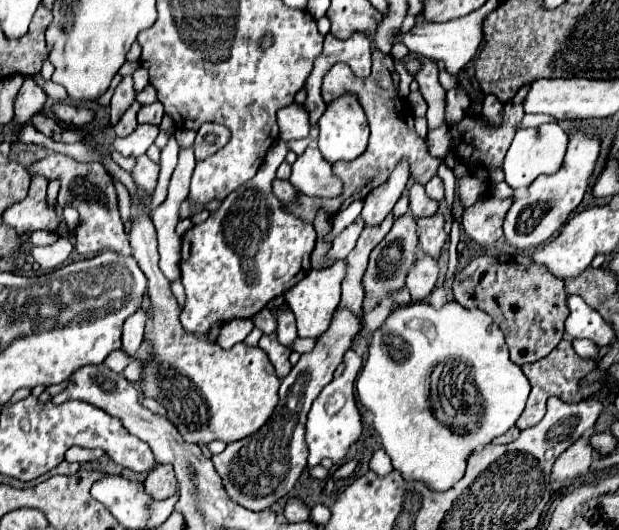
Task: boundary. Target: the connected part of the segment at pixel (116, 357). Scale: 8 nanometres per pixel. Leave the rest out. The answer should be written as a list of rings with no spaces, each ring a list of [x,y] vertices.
[[[114,350],[114,352],[106,358],[104,364],[106,364],[110,370],[114,370],[114,372],[122,372],[124,366],[130,364],[132,360],[136,360],[136,356],[128,356],[124,350]]]

